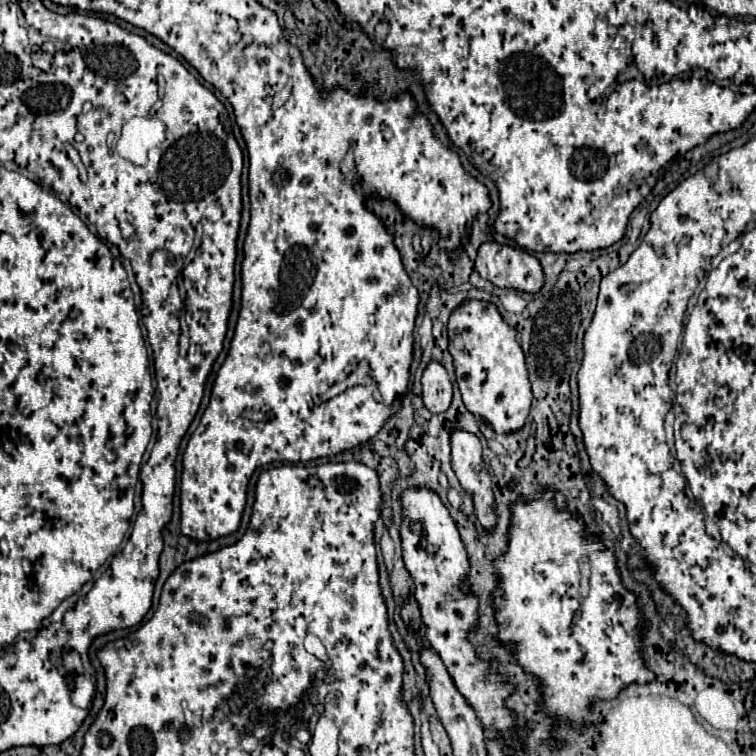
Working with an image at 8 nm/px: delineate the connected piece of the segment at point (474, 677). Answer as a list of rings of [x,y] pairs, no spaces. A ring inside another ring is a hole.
[[[407,487],[401,493],[401,549],[405,567],[415,579],[415,599],[421,609],[421,619],[425,625],[425,635],[431,647],[445,661],[449,675],[453,677],[457,689],[475,709],[483,729],[493,735],[507,735],[513,725],[513,713],[503,707],[503,699],[513,693],[513,687],[497,673],[495,663],[487,663],[475,655],[473,645],[469,643],[469,631],[477,619],[477,597],[471,593],[459,591],[463,577],[469,573],[469,559],[455,527],[455,521],[449,515],[449,509],[443,505],[441,497],[429,487]],[[425,541],[427,541],[427,567],[425,567]],[[437,557],[437,567],[431,559]]]

